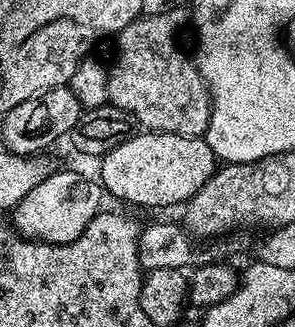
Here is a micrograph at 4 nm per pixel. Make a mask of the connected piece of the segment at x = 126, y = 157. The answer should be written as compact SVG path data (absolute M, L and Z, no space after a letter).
M140 132L132 140L101 155L101 185L105 193L130 206L178 206L190 201L213 176L216 159L205 137Z

